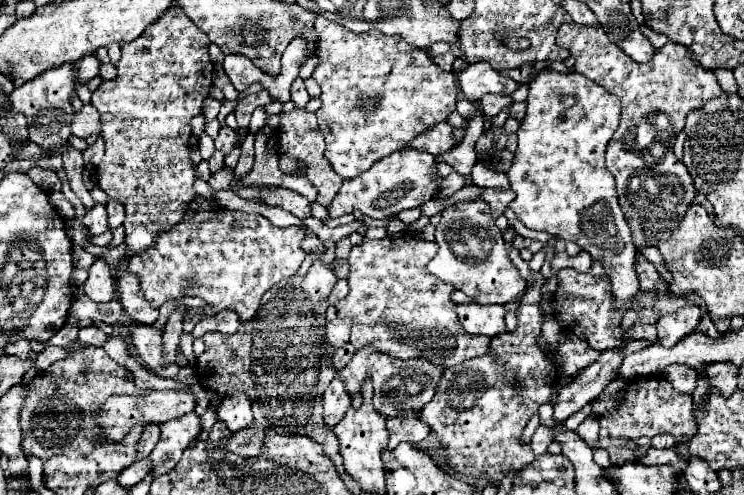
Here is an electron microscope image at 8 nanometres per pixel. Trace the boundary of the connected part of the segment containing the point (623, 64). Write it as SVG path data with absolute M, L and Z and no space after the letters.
M570 22L570 24L560 26L556 44L564 46L570 52L570 56L574 56L574 60L576 60L574 72L584 74L598 86L620 96L622 116L620 116L620 126L606 148L606 168L616 178L620 208L626 216L626 222L630 224L634 246L636 246L638 254L642 254L642 248L658 246L660 242L668 240L668 236L672 236L672 232L680 226L684 212L690 208L690 204L694 200L692 178L690 178L686 166L676 160L672 142L674 142L674 136L678 136L678 132L684 128L688 112L702 108L706 104L706 100L712 100L722 94L720 84L716 82L712 70L706 70L706 68L694 64L688 56L688 50L684 46L672 44L672 42L668 42L660 50L656 50L656 54L650 62L640 64L640 62L634 62L624 52L620 52L620 48L616 48L616 44L612 44L608 40L608 36L604 34L604 30L600 26L582 26L582 24Z

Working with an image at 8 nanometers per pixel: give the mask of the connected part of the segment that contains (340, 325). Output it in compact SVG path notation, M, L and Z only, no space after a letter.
M332 320L326 324L326 338L334 348L340 348L348 342L350 338L350 328L352 328L352 320Z

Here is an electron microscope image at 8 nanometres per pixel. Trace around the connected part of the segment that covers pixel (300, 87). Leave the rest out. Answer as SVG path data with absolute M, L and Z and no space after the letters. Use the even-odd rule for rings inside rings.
M296 78L294 84L292 84L292 102L300 108L306 106L306 102L310 100L308 92L306 92L306 86L304 86L304 80L302 78Z

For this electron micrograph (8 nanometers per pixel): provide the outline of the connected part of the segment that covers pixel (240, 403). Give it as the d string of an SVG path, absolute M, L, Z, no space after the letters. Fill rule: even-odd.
M236 392L232 396L224 396L222 404L218 408L218 418L222 422L226 422L226 426L232 432L238 432L242 428L248 428L250 424L254 424L254 416L252 416L252 408L250 408L250 400L244 392Z

